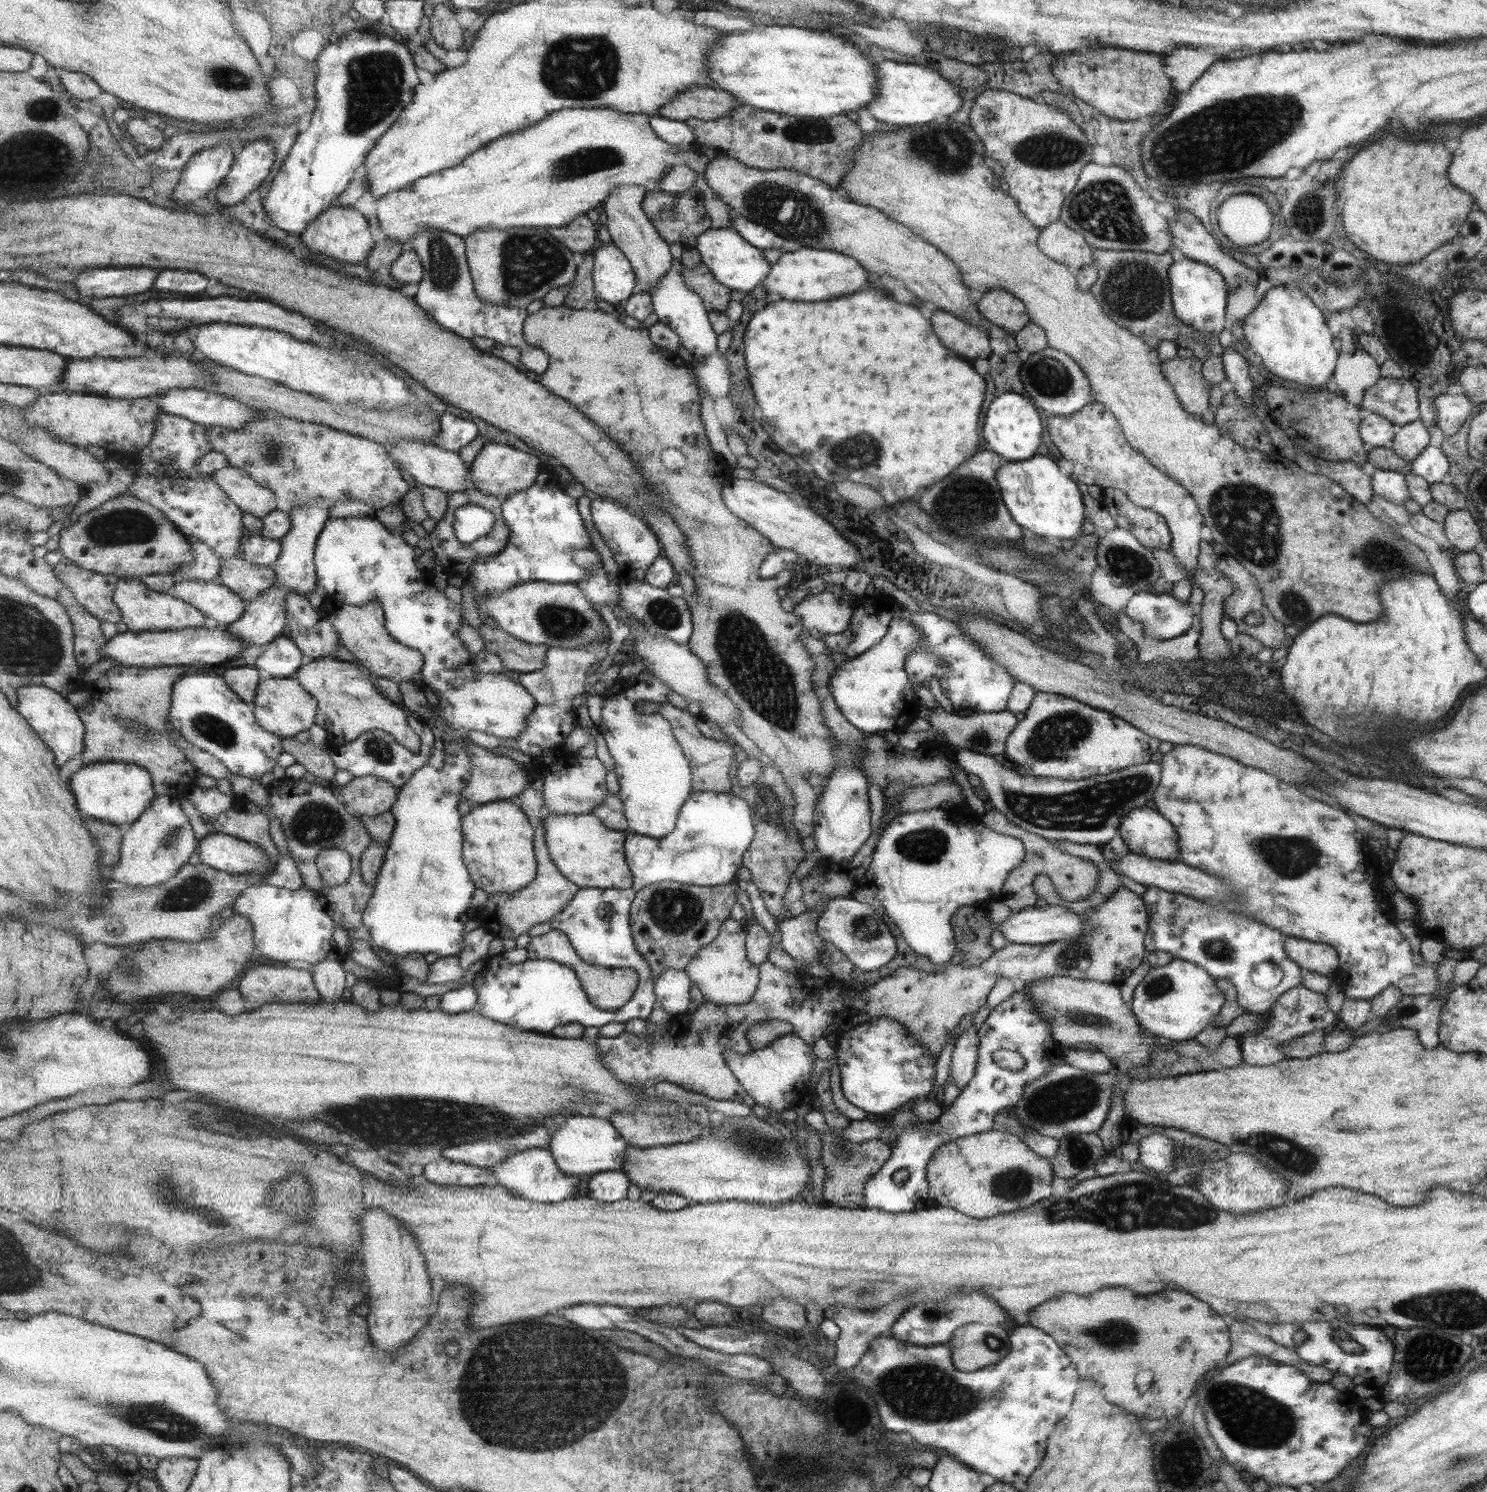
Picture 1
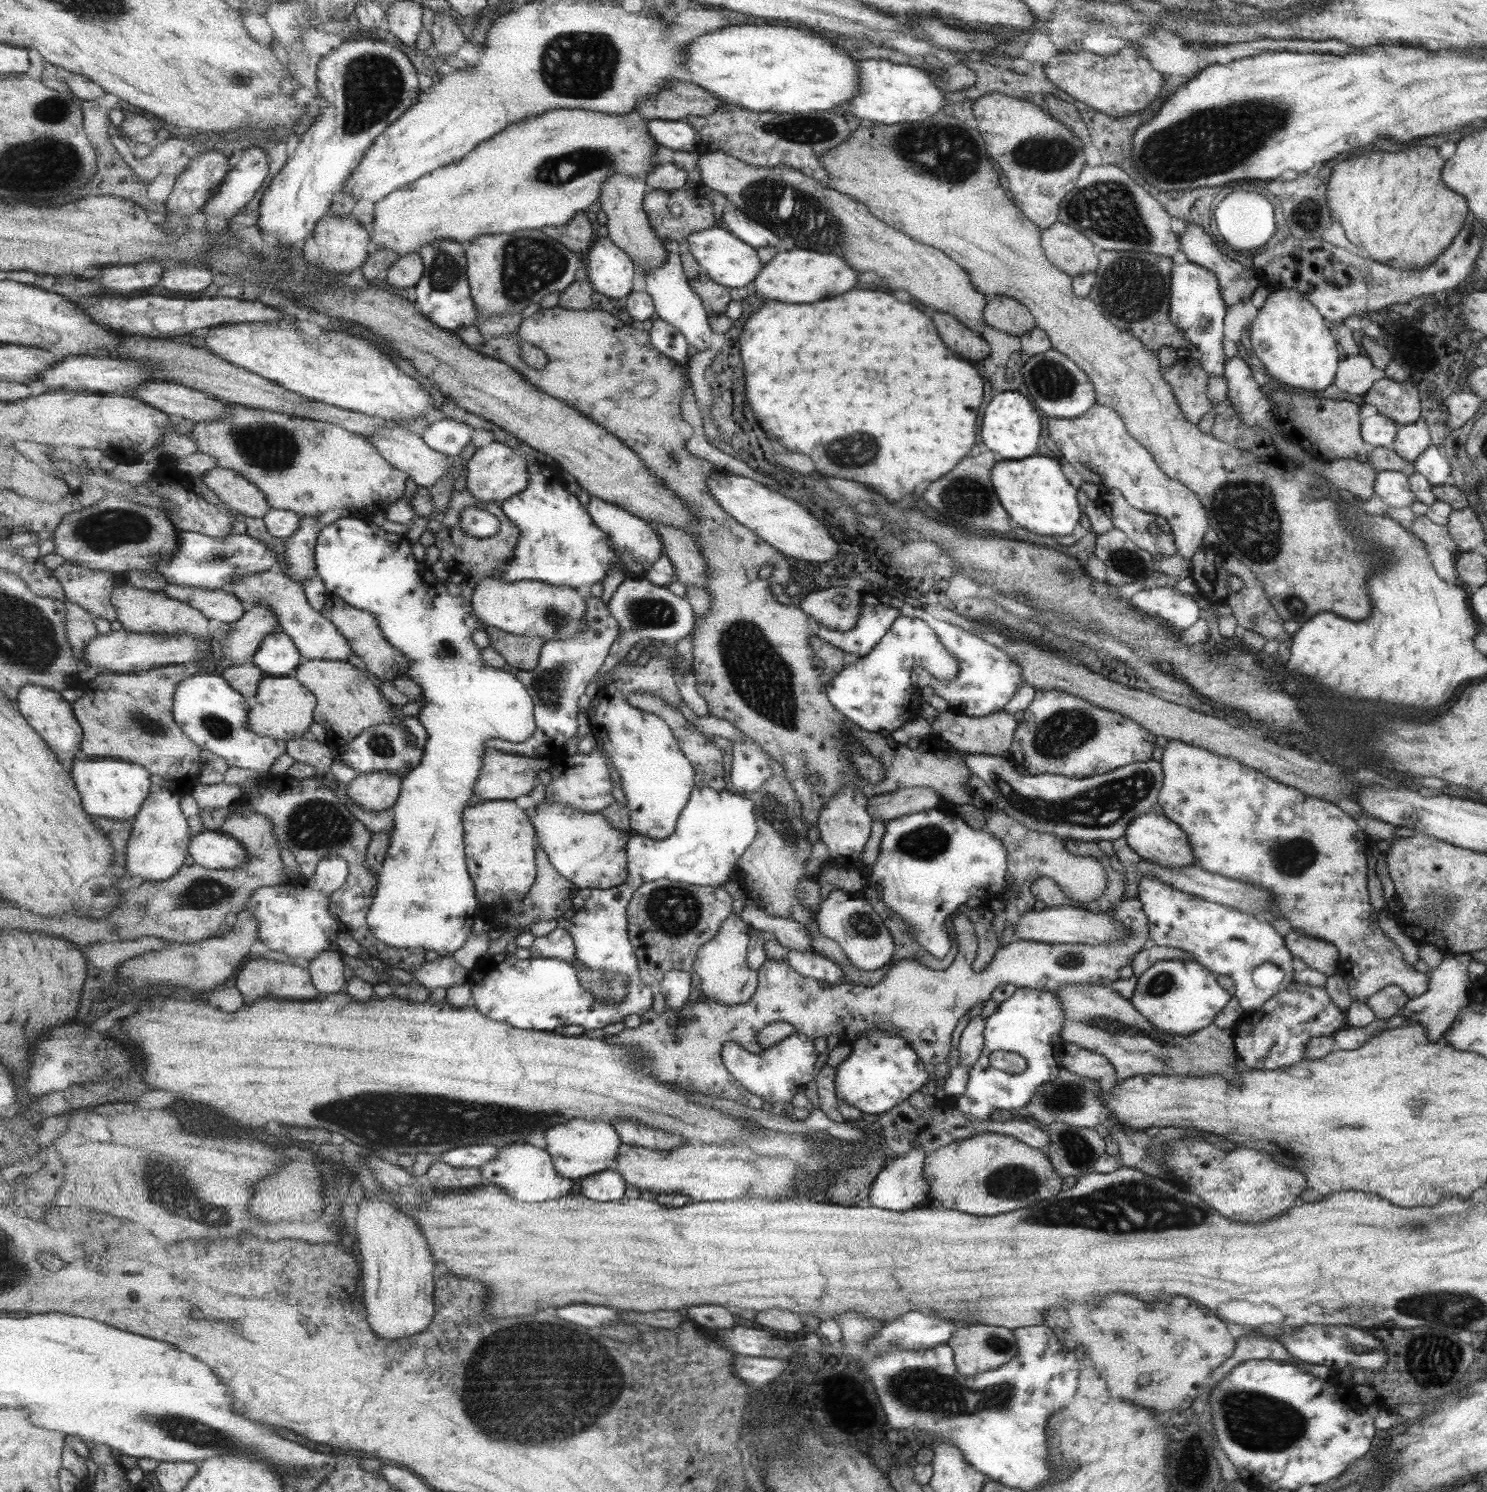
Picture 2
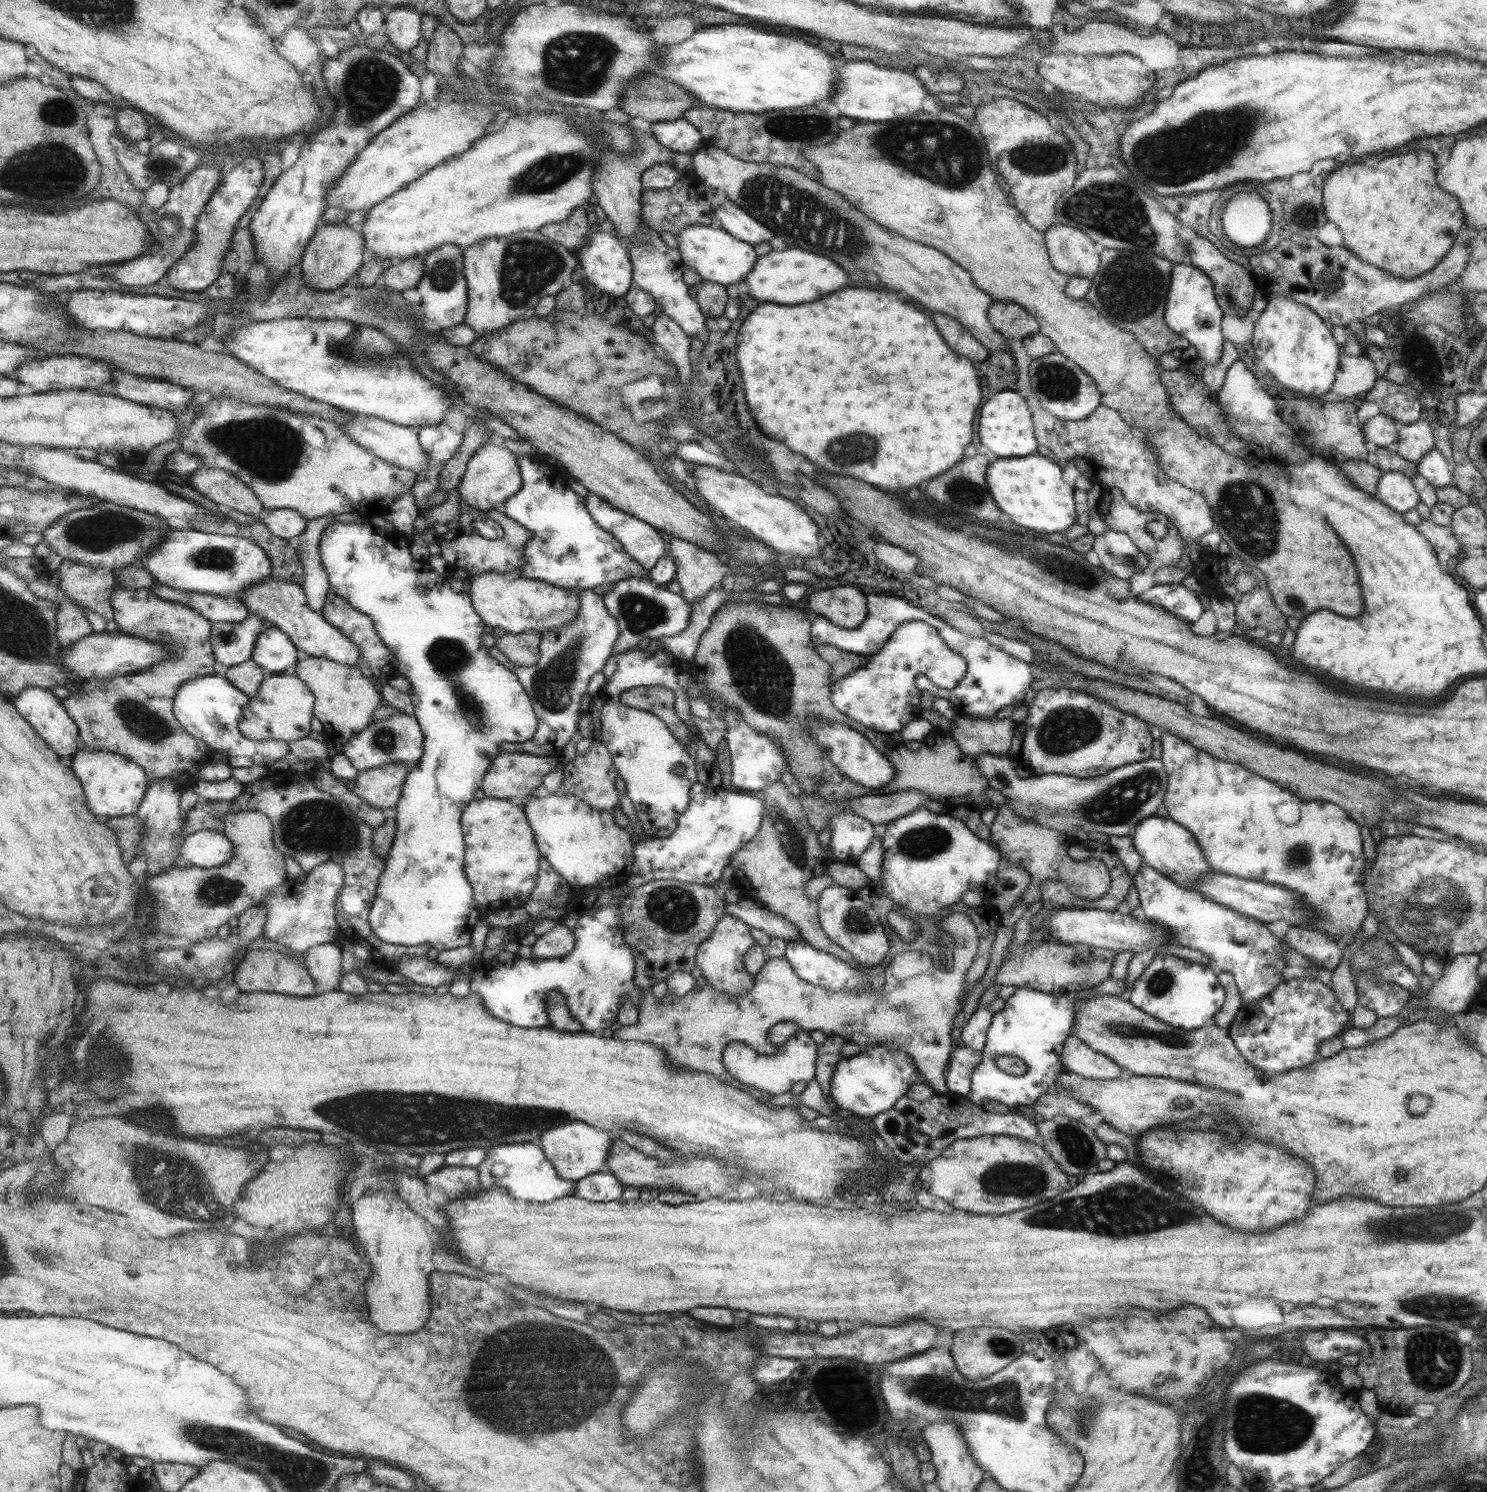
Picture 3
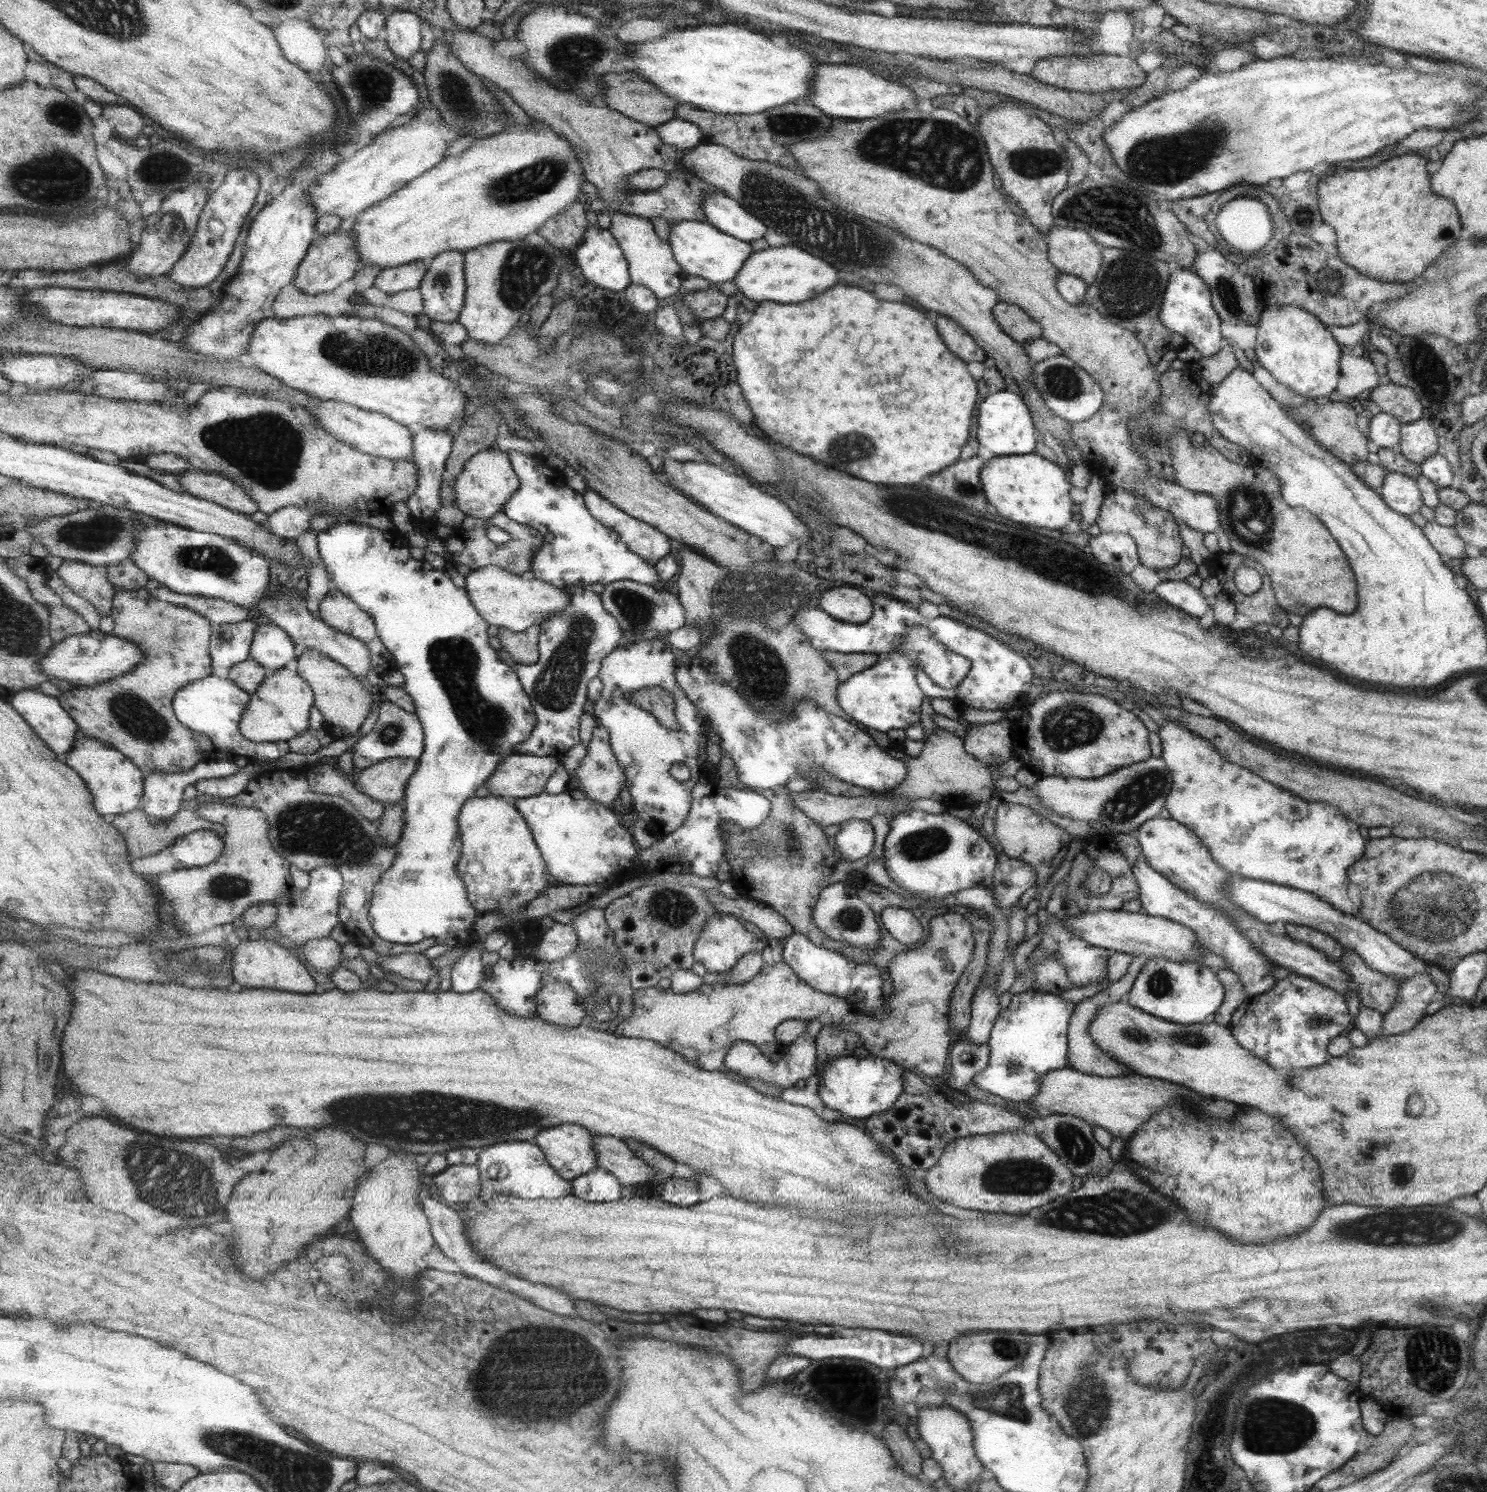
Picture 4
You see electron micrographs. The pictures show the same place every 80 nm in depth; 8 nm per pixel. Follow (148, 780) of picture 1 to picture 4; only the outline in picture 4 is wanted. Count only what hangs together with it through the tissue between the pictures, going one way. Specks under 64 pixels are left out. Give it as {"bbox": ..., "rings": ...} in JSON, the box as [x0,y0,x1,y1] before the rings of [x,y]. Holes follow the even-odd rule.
{"bbox":[64,736,146,815],"rings":[[[84,736],[79,739],[64,761],[82,775],[83,781],[94,794],[95,810],[99,814],[123,815],[141,807],[145,794],[146,776],[123,751],[101,742],[98,738]]]}

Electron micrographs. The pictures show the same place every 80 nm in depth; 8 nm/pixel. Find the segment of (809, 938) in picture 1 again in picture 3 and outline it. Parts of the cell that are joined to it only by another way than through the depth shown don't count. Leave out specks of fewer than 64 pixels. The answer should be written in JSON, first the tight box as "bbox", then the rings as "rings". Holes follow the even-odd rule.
{"bbox":[726,898,801,942],"rings":[[[739,898],[735,904],[727,903],[726,915],[733,916],[733,918],[745,922],[752,928],[758,928],[770,938],[780,938],[785,942],[801,939],[794,924],[759,907],[757,903],[749,899]]]}

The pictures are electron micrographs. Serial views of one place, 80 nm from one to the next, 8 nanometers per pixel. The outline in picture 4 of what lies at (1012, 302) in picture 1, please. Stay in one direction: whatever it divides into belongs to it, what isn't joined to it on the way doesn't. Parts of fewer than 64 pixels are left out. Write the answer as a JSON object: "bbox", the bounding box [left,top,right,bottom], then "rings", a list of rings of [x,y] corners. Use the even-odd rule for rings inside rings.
{"bbox":[993,302,1042,343],"rings":[[[998,302],[993,309],[995,323],[1016,343],[1042,337],[1042,328],[1021,310],[1010,303]]]}

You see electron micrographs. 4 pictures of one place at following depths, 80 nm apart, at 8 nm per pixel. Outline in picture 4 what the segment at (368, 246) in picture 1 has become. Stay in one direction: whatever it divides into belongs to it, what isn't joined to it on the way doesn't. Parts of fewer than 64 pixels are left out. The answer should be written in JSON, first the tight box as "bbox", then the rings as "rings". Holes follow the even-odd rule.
{"bbox":[294,230,361,295],"rings":[[[338,230],[331,236],[318,236],[311,245],[302,265],[298,268],[294,284],[305,295],[319,295],[339,289],[344,282],[351,281],[361,267],[356,239],[353,232]]]}

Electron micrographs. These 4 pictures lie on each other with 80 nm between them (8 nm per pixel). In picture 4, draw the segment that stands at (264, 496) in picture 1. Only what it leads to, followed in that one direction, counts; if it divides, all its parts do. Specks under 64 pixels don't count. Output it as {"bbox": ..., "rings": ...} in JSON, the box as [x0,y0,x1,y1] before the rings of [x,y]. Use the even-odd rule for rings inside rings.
{"bbox":[176,468,259,515],"rings":[[[189,468],[176,477],[184,490],[191,495],[219,503],[246,515],[259,512],[258,503],[239,483],[233,482],[225,475]]]}

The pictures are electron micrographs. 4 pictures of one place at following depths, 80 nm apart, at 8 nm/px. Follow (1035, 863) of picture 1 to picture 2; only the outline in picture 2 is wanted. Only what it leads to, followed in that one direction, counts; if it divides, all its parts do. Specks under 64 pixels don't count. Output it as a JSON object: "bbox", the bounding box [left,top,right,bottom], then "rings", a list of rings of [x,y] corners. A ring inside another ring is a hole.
{"bbox":[984,808,1107,915],"rings":[[[994,808],[985,813],[985,822],[984,832],[999,839],[1003,843],[1003,849],[1008,852],[1006,876],[1012,895],[1006,900],[1006,904],[1011,904],[1018,915],[1032,911],[1035,898],[1029,888],[1041,876],[1051,878],[1067,898],[1079,903],[1091,903],[1105,890],[1107,875],[1100,862],[1093,857],[1069,855],[1065,850],[1064,840],[1059,836],[1039,834],[1026,829]]]}

